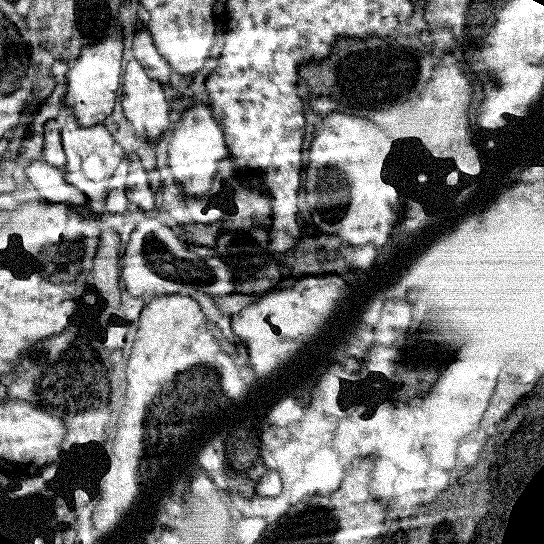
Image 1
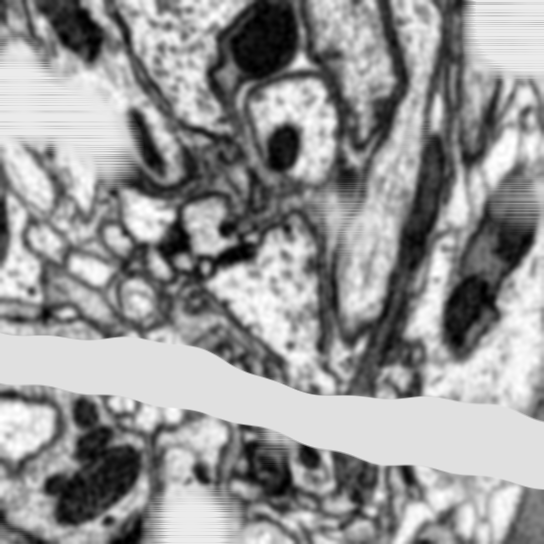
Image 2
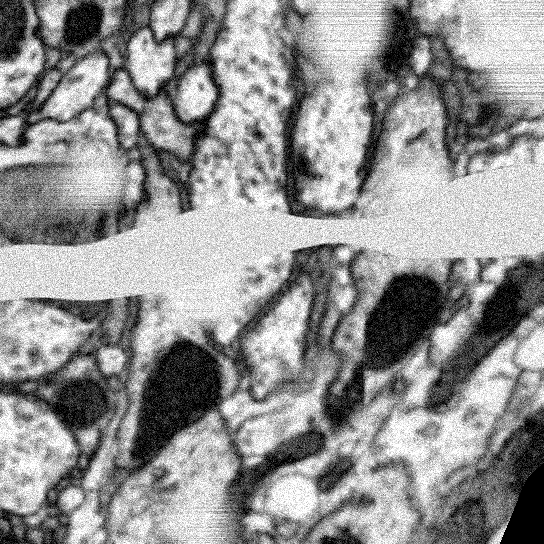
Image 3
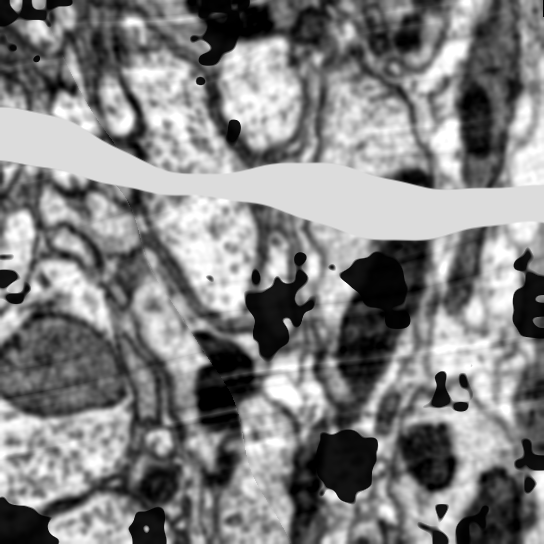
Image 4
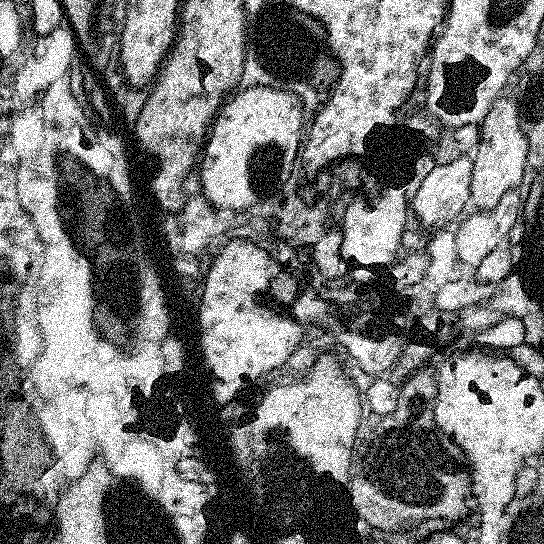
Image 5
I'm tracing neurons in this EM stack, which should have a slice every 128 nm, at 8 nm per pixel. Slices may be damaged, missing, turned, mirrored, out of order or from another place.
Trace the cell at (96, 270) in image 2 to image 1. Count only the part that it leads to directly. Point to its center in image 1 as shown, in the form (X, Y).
(48, 180)

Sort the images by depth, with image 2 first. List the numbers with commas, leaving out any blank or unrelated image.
2, 5, 1, 3, 4

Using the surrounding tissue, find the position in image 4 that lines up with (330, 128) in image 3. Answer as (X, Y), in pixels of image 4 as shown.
(252, 86)

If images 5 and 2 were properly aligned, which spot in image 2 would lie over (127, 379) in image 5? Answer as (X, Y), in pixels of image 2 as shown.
(460, 362)

